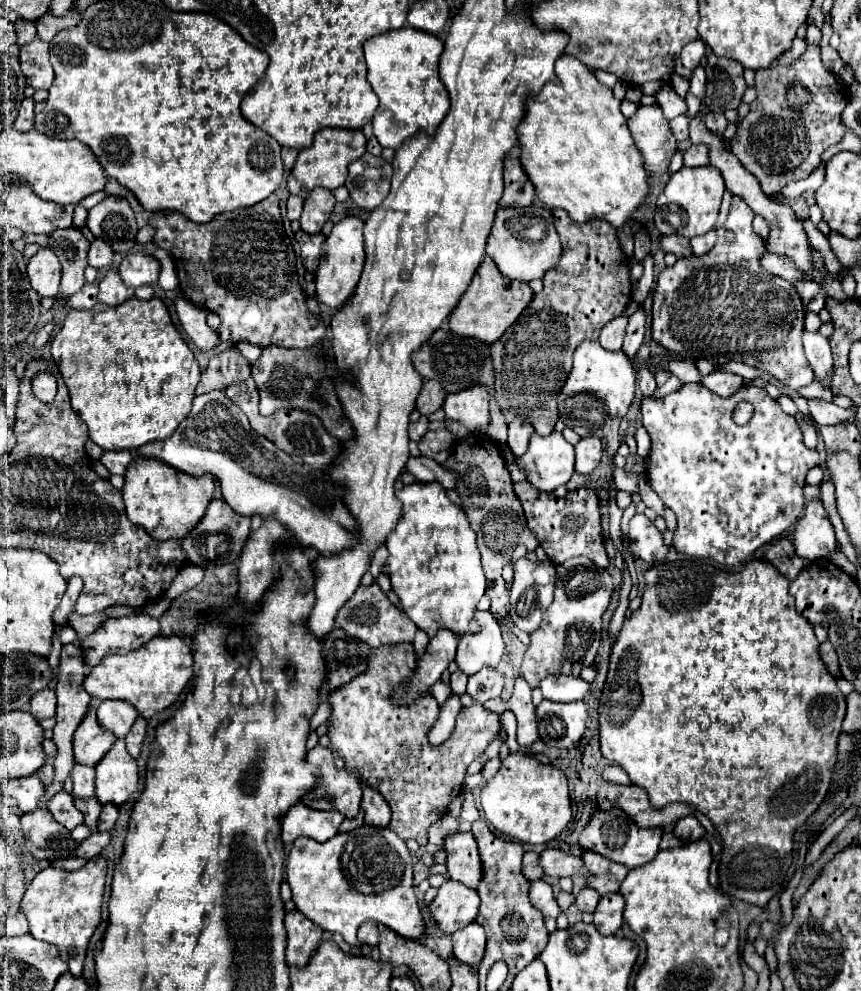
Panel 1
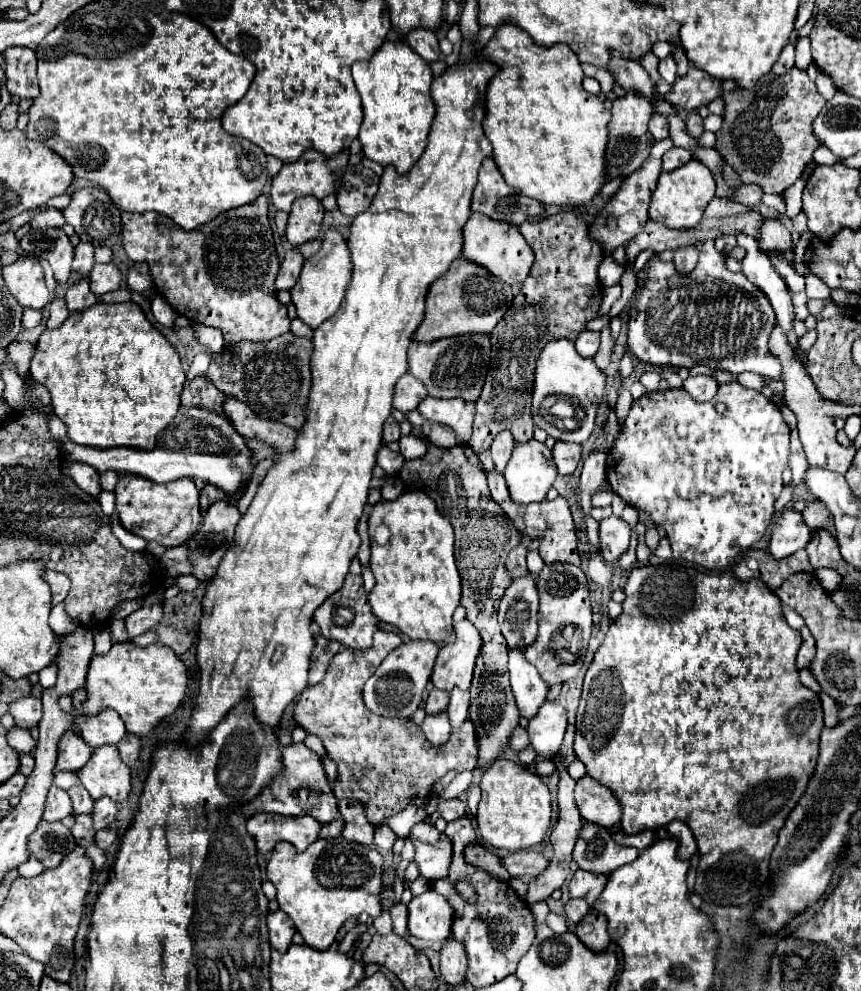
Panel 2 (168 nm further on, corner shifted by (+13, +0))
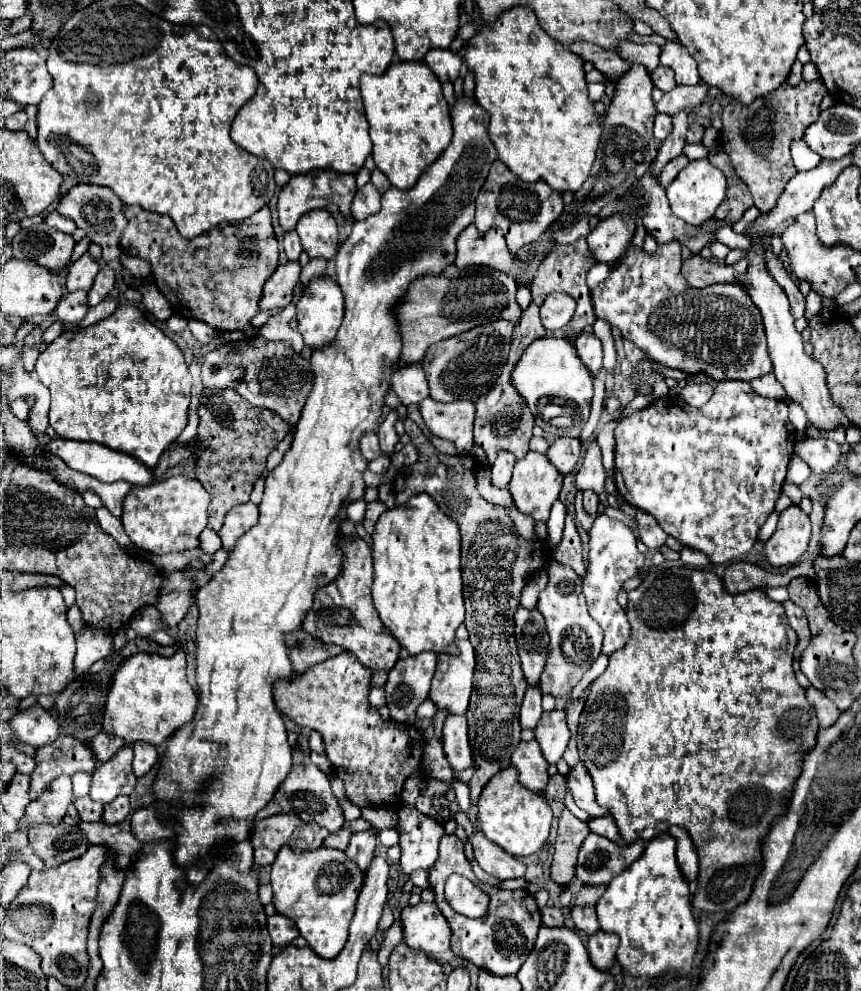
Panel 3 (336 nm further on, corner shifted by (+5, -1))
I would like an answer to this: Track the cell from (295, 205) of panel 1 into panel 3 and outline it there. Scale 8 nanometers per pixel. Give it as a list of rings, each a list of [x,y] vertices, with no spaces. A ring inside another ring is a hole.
[[[291,231],[291,233],[285,235],[283,251],[285,251],[285,255],[287,255],[289,261],[297,261],[299,259],[299,255],[301,255],[303,249],[301,249],[301,243],[299,243],[299,237],[297,237],[295,231]]]

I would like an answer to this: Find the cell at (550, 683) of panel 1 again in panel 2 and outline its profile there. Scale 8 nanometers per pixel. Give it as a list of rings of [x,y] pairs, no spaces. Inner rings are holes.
[[[511,648],[509,652],[509,674],[519,712],[521,716],[531,718],[547,700],[549,686],[547,682],[543,682],[539,672],[525,662],[521,648]]]

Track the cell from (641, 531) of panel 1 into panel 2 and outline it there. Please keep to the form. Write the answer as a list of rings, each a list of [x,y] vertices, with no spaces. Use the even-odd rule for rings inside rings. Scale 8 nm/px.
[[[609,516],[599,524],[599,536],[601,536],[601,556],[607,562],[613,562],[627,552],[631,542],[631,526],[619,516]]]

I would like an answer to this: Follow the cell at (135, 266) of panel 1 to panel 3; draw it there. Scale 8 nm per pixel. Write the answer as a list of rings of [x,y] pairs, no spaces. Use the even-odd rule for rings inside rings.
[[[103,265],[103,267],[99,269],[97,277],[95,277],[93,287],[89,289],[89,295],[87,295],[87,303],[89,303],[89,307],[93,307],[93,305],[97,305],[99,301],[103,301],[105,295],[113,289],[113,285],[115,285],[115,273],[113,273],[111,267]]]

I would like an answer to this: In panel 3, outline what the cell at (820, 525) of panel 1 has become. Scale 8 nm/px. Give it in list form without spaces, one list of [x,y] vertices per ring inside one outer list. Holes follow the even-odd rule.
[[[791,505],[779,515],[779,523],[771,539],[765,543],[765,559],[773,567],[795,565],[805,555],[811,537],[811,521],[797,507]]]

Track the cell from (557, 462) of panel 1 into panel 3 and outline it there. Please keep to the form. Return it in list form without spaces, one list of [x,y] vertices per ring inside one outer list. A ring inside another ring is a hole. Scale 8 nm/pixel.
[[[529,451],[515,463],[509,491],[521,513],[531,515],[535,521],[547,521],[549,509],[561,493],[561,485],[563,475],[547,463],[547,457]]]

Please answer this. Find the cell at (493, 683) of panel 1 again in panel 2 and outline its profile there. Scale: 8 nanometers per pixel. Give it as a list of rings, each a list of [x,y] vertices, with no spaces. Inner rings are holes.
[[[455,686],[455,690],[451,692],[451,700],[449,700],[449,720],[451,720],[451,726],[459,726],[459,722],[463,722],[469,714],[469,700],[471,700],[471,694],[469,690],[461,690]]]

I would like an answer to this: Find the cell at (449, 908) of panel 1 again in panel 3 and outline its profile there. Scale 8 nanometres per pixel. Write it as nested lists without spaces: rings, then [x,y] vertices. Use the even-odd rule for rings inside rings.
[[[421,901],[419,905],[405,907],[401,911],[401,925],[403,939],[413,951],[437,955],[449,949],[451,929],[435,903]]]

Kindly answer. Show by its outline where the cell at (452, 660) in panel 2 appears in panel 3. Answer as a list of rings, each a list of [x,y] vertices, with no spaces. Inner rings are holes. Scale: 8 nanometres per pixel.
[[[455,641],[459,655],[441,653],[437,659],[437,671],[433,675],[433,685],[429,699],[435,703],[437,711],[447,711],[453,715],[463,715],[469,705],[475,655],[469,641]]]

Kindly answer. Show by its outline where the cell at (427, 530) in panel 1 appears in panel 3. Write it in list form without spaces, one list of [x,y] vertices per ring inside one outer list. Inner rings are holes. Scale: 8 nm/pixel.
[[[415,495],[407,503],[385,511],[371,535],[373,539],[373,583],[371,599],[383,625],[395,635],[395,639],[417,655],[423,651],[443,653],[455,641],[455,631],[465,619],[463,607],[463,581],[461,570],[461,537],[457,523],[439,511],[437,503],[427,495]]]

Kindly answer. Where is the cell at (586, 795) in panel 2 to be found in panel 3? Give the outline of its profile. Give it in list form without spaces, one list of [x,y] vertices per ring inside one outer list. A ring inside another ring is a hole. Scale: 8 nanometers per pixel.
[[[579,761],[577,765],[573,765],[569,769],[569,773],[565,775],[565,787],[567,791],[573,795],[573,801],[579,809],[583,809],[585,813],[589,813],[591,817],[601,817],[605,815],[605,811],[597,805],[595,801],[595,793],[593,793],[593,783],[591,783],[591,775],[587,773],[587,769],[583,767],[583,763]]]

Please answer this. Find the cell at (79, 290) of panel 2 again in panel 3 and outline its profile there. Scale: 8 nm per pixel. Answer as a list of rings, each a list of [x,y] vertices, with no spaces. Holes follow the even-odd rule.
[[[73,291],[63,295],[55,307],[55,315],[59,317],[59,321],[79,323],[79,319],[83,319],[89,309],[85,303],[85,295],[85,291]]]

